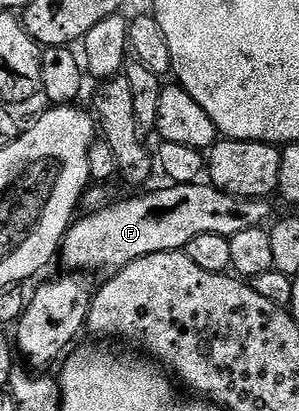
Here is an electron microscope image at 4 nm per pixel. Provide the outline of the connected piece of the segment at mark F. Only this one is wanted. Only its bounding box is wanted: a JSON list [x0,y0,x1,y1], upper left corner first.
[61,182,271,272]

